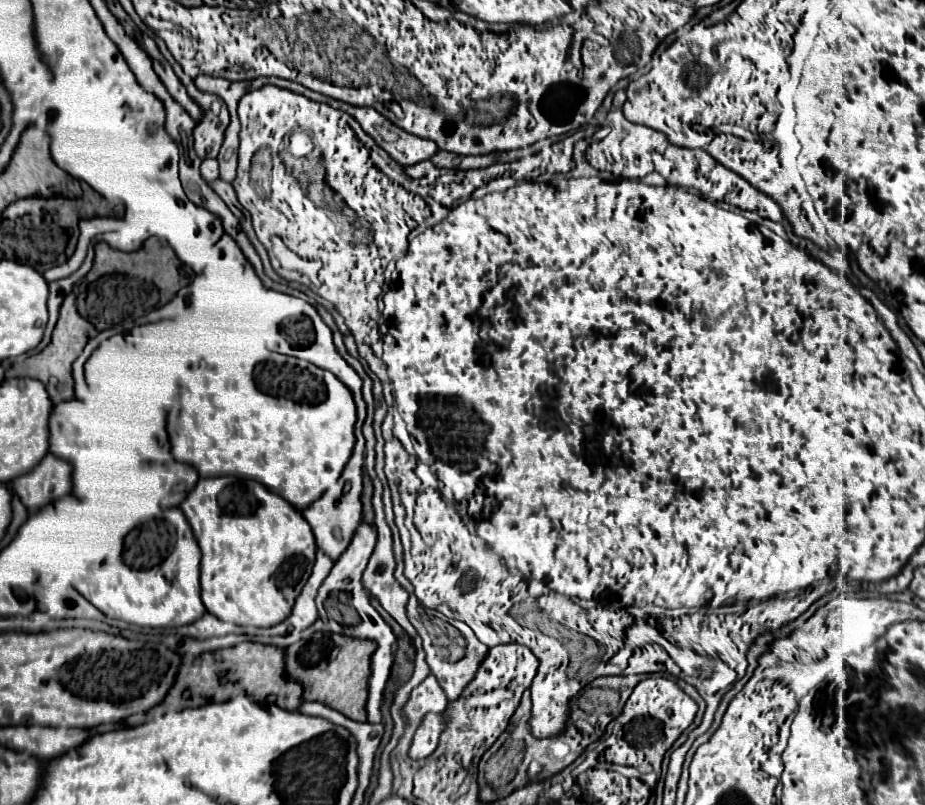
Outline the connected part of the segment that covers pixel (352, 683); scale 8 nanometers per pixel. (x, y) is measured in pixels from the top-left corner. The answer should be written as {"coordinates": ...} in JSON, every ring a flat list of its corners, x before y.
{"coordinates":[[315,632,313,636,299,640,287,650,307,652,305,658,291,658,289,672,287,672,303,684,305,688,303,700,325,702,327,706,333,706,335,710,343,710,345,716,355,718,357,722,367,720,365,704,369,698,371,656,377,650,377,644,373,640,359,640,359,638,333,634,333,632]]}

